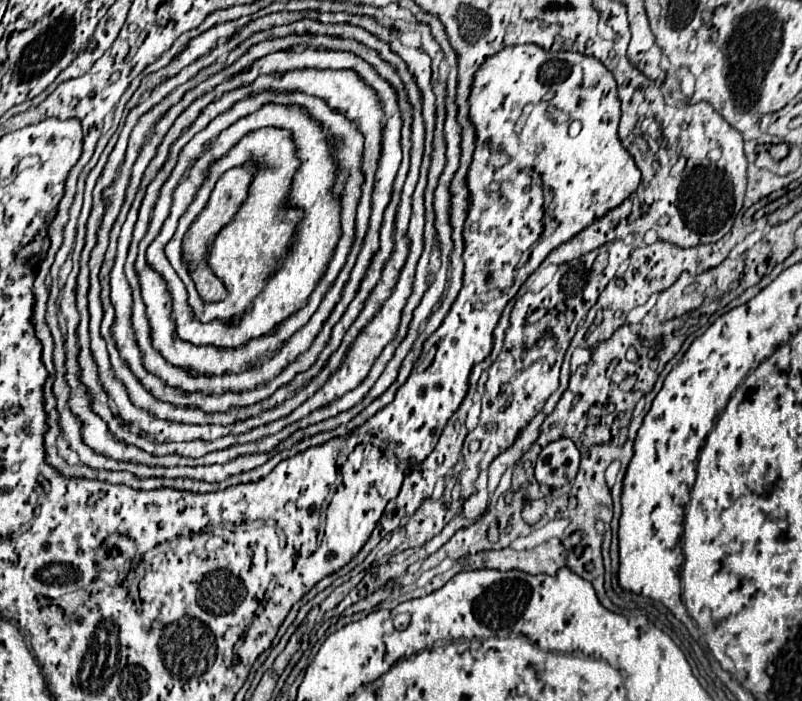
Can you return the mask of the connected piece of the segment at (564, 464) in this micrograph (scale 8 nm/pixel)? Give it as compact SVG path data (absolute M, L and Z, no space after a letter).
M557 439L549 443L537 459L535 477L539 483L559 489L571 483L579 469L579 449L571 439Z

